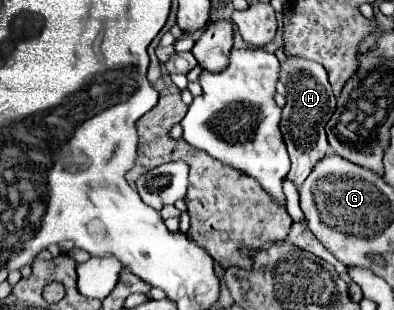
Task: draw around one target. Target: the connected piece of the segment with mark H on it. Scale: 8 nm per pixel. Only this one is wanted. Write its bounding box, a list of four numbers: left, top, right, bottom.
[281,58,335,186]

